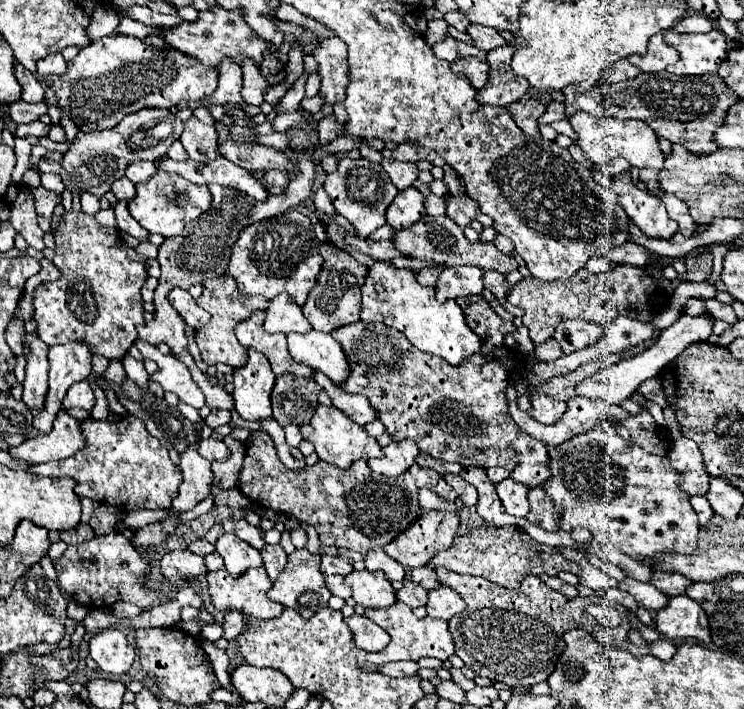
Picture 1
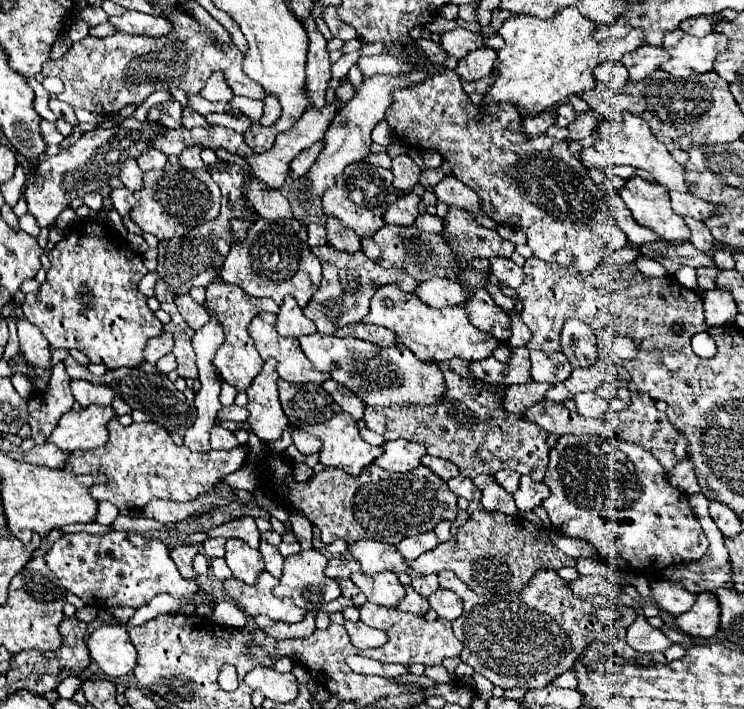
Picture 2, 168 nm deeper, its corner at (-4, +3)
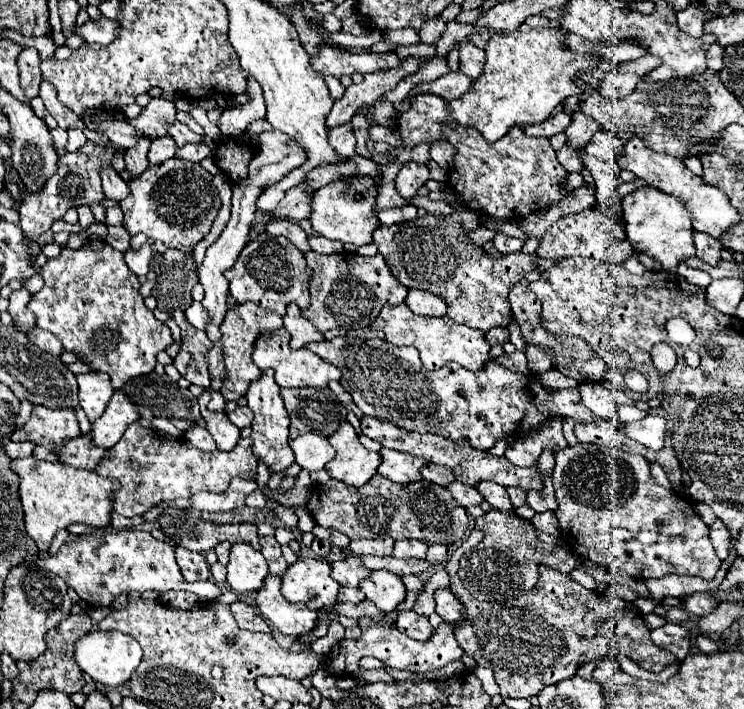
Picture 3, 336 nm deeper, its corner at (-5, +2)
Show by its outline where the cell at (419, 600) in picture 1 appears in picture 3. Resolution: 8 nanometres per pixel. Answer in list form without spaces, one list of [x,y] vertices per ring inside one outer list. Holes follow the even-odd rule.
[[[402,610],[396,618],[396,628],[404,634],[408,634],[414,640],[426,640],[432,636],[432,626],[426,616],[416,614],[414,610]]]

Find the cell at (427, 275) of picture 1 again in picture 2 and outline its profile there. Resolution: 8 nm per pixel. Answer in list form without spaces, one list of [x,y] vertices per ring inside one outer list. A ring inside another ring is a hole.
[[[321,245],[311,249],[315,257],[319,257],[323,267],[323,279],[319,283],[317,293],[311,297],[303,313],[317,325],[319,333],[331,335],[335,329],[349,325],[349,323],[361,323],[363,317],[369,313],[369,301],[373,293],[387,283],[395,283],[403,293],[413,293],[417,287],[417,281],[411,279],[411,275],[403,269],[383,269],[375,265],[363,251],[357,253],[345,253],[337,251],[331,245]]]

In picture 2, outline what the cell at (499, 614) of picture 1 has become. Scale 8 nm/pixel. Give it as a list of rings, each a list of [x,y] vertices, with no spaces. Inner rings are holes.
[[[539,569],[521,591],[513,591],[499,597],[473,593],[451,571],[441,571],[439,583],[443,589],[449,589],[455,595],[459,595],[465,603],[463,615],[457,621],[453,621],[453,633],[463,643],[461,661],[471,665],[477,673],[481,673],[501,689],[539,689],[549,685],[555,677],[573,669],[575,661],[583,657],[587,645],[593,639],[601,639],[621,657],[645,665],[651,665],[651,661],[671,663],[673,659],[679,659],[685,653],[685,649],[677,643],[655,655],[641,655],[633,651],[625,641],[625,627],[629,627],[635,621],[637,613],[631,607],[621,605],[617,599],[587,599],[573,595],[569,583],[563,581],[553,569]],[[597,607],[617,607],[619,619],[613,625],[605,625],[595,617]]]

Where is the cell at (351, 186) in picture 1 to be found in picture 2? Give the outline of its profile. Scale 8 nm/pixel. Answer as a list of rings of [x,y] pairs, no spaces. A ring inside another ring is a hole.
[[[363,161],[351,163],[339,177],[335,185],[323,195],[323,213],[325,217],[335,217],[341,225],[353,229],[361,239],[371,237],[379,231],[383,223],[383,211],[397,199],[397,189],[393,187],[393,173],[383,167],[373,167]]]

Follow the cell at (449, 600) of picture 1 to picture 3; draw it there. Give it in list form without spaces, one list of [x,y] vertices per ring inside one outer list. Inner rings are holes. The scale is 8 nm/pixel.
[[[444,588],[444,590],[436,590],[434,594],[436,598],[436,614],[448,622],[448,624],[454,624],[462,618],[462,604],[456,600],[456,596]]]

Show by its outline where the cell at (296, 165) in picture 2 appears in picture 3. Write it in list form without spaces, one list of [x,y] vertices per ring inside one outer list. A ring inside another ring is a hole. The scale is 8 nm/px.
[[[352,124],[346,126],[336,126],[332,130],[328,130],[328,144],[336,150],[336,154],[340,158],[352,158],[354,146],[356,146],[356,138],[352,134]]]

